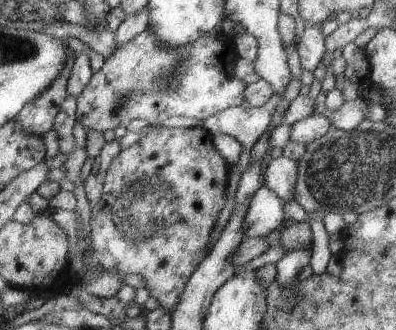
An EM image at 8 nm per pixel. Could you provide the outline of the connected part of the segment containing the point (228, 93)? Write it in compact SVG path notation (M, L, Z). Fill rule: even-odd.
M148 27L128 43L122 44L105 59L101 70L93 73L82 93L75 99L77 123L88 132L94 130L103 134L119 125L126 127L132 120L144 120L150 125L158 125L176 115L204 121L219 111L240 106L248 84L234 74L237 53L232 38L223 37L216 30L201 35L187 46L171 48L162 43Z

